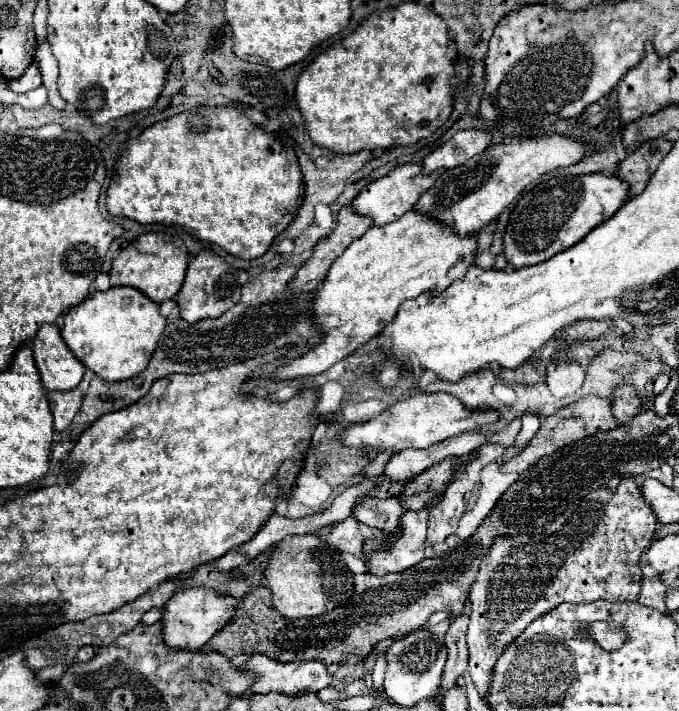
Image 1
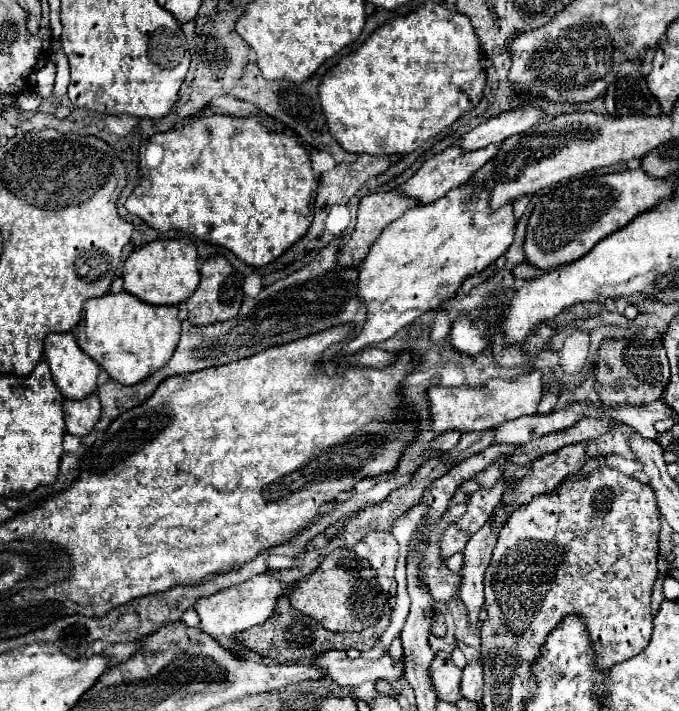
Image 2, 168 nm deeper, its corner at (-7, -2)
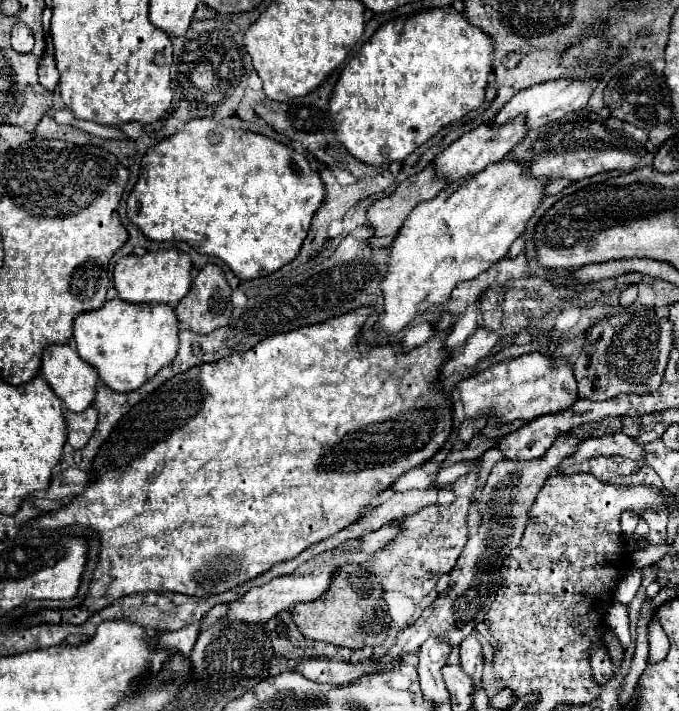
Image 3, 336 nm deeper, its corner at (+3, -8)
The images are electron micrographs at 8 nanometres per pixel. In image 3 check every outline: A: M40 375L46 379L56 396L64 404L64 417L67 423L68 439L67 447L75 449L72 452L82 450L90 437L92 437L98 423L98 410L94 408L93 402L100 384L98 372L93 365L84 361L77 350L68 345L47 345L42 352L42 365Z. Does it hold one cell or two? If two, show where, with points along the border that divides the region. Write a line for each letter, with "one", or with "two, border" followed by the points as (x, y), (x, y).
A: two, border (92, 406), (90, 405), (80, 411), (65, 410)

